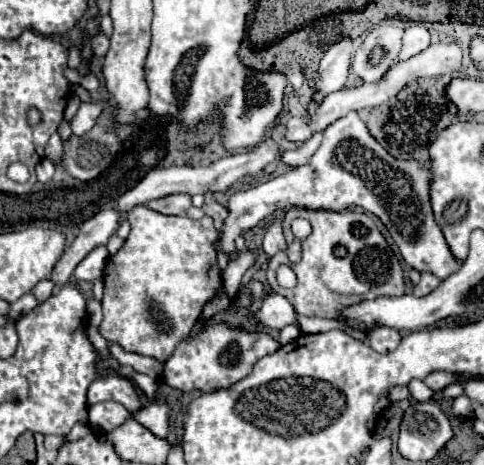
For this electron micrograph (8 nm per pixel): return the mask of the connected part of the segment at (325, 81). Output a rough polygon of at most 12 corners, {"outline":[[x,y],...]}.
{"outline":[[351,39],[335,43],[321,59],[313,99],[345,87]]}

